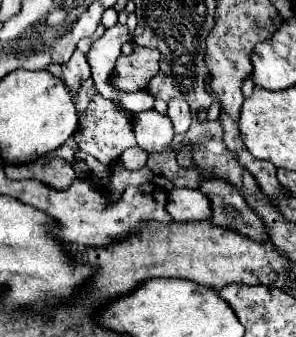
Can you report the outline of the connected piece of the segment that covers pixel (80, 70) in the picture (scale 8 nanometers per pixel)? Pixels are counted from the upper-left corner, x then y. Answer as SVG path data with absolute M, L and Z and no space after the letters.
M78 49L74 51L72 59L70 59L66 65L62 65L62 69L64 69L62 81L70 87L72 93L76 93L76 87L78 87L82 81L90 79L90 65L88 65L88 61L86 61L86 55L84 55L82 51L78 51Z

